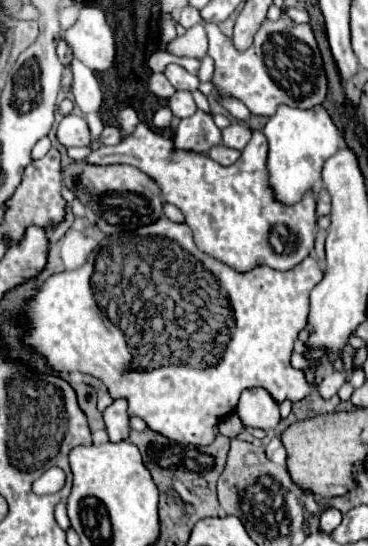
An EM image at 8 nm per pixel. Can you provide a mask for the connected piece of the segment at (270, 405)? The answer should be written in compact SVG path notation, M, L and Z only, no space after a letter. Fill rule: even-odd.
M258 387L258 389L248 389L240 395L238 407L234 411L240 421L248 427L260 427L264 431L274 429L280 421L278 413L278 403L272 399L272 395Z

